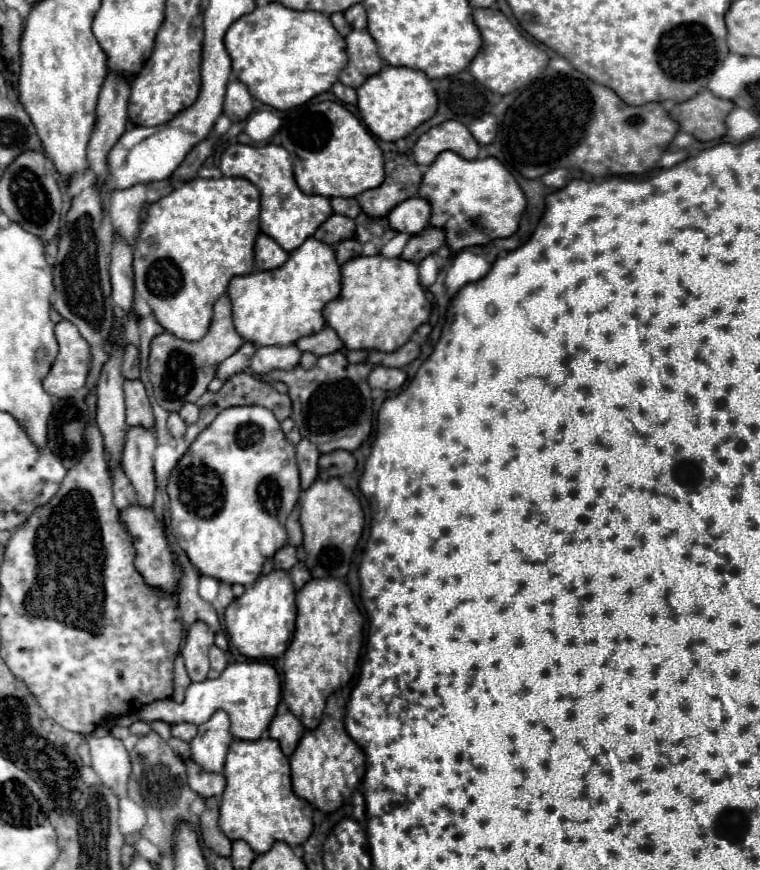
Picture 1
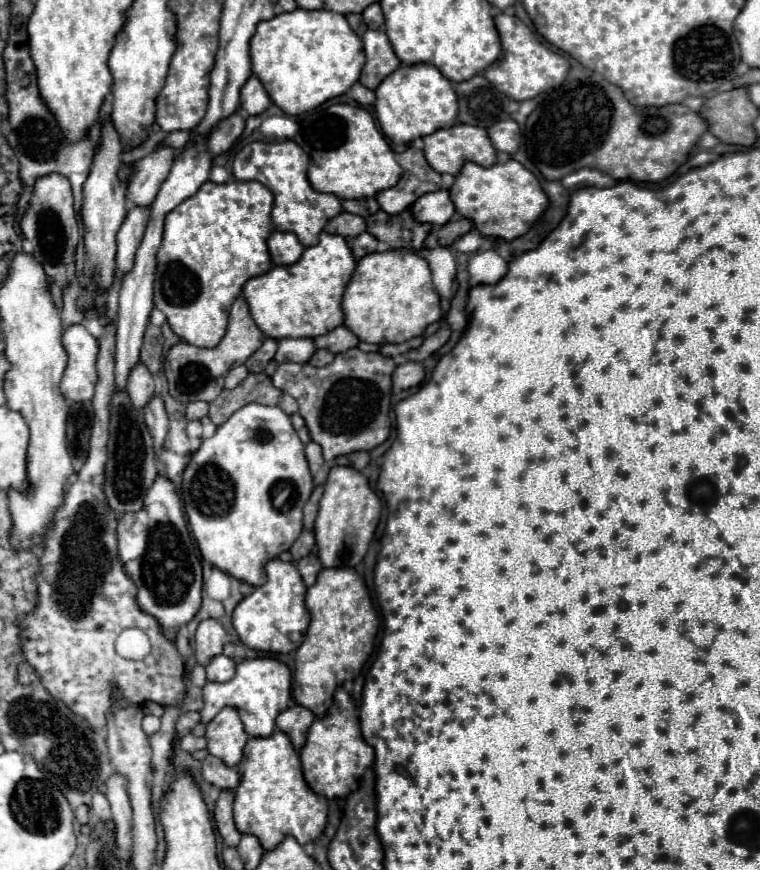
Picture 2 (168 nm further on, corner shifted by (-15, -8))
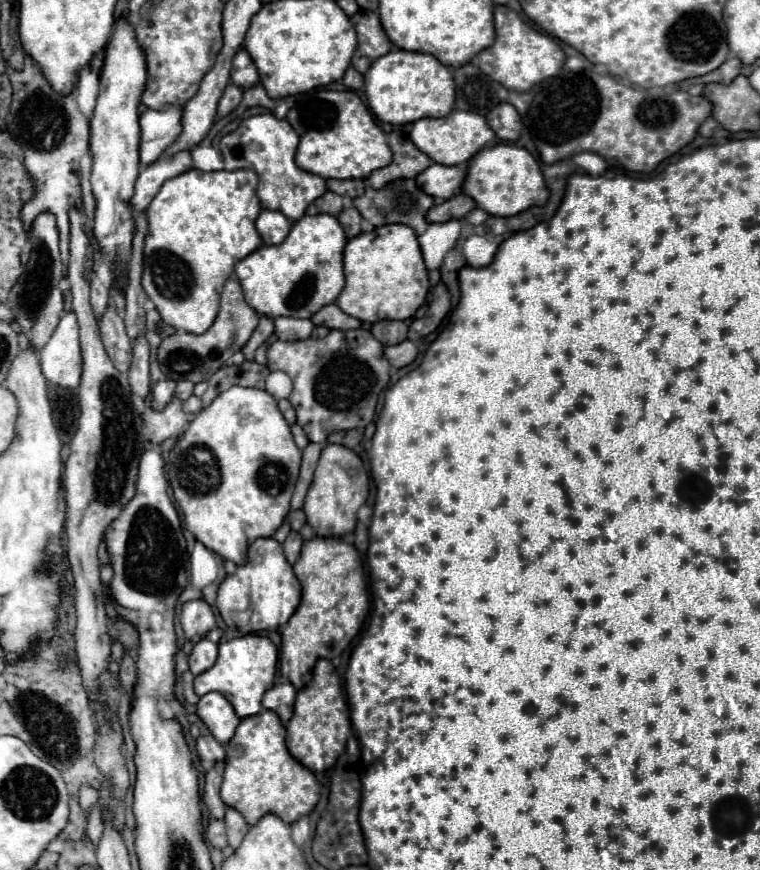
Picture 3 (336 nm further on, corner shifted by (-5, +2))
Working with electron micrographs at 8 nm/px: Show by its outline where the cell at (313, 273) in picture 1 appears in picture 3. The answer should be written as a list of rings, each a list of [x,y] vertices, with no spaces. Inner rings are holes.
[[[329,213],[303,215],[281,245],[261,245],[235,265],[245,301],[259,313],[275,317],[311,317],[323,305],[333,303],[343,285],[345,231],[337,217]]]

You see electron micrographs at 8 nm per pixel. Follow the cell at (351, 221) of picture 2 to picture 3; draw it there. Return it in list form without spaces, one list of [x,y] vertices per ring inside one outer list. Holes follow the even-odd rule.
[[[325,191],[325,193],[315,201],[315,203],[308,207],[306,214],[311,216],[316,215],[317,213],[339,215],[339,211],[343,209],[343,205],[345,205],[345,201],[343,201],[341,195],[333,193],[333,191]]]

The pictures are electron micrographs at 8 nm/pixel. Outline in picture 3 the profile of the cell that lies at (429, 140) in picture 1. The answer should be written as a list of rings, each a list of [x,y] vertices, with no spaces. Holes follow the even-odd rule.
[[[451,111],[449,117],[439,117],[439,119],[419,119],[413,123],[411,129],[411,141],[425,153],[429,155],[435,163],[441,165],[461,165],[467,163],[475,153],[479,153],[495,133],[489,129],[489,123],[483,115],[473,113],[473,111]]]

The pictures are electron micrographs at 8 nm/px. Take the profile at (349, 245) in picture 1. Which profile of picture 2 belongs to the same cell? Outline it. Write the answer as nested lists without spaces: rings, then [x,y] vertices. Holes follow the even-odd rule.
[[[363,233],[363,235],[355,237],[355,239],[351,239],[349,243],[351,243],[353,257],[359,261],[359,259],[363,259],[363,255],[375,253],[375,251],[377,251],[377,243],[379,243],[379,241],[377,241],[373,235],[369,235],[369,233]]]

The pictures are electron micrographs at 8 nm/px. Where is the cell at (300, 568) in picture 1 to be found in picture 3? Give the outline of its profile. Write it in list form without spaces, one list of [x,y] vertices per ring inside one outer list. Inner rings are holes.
[[[291,531],[291,533],[287,535],[285,543],[283,543],[285,557],[287,557],[287,561],[289,561],[291,565],[297,561],[297,557],[299,557],[299,551],[301,551],[301,545],[303,545],[303,539],[301,539],[301,535],[299,535],[297,531]]]

